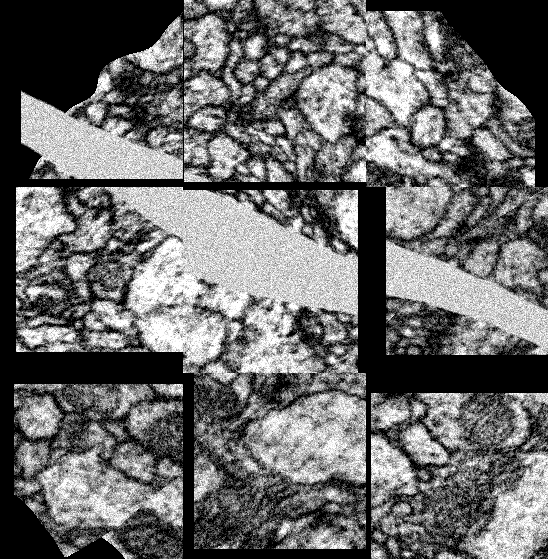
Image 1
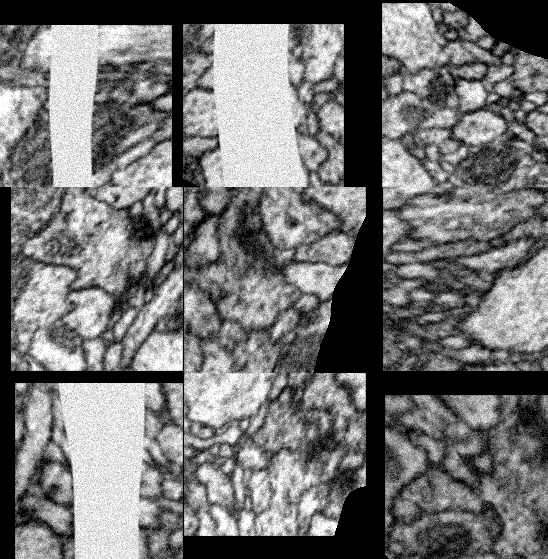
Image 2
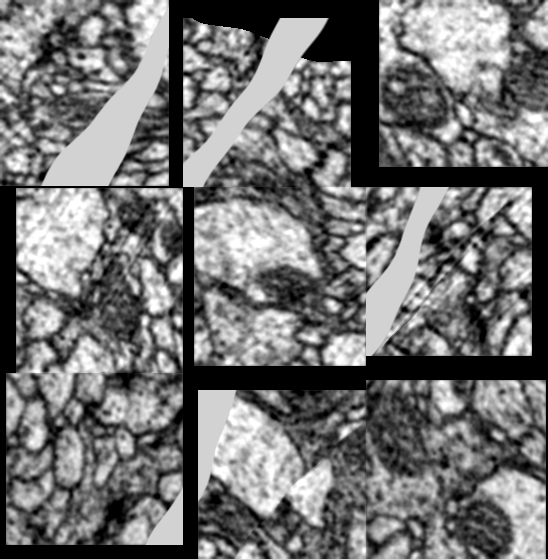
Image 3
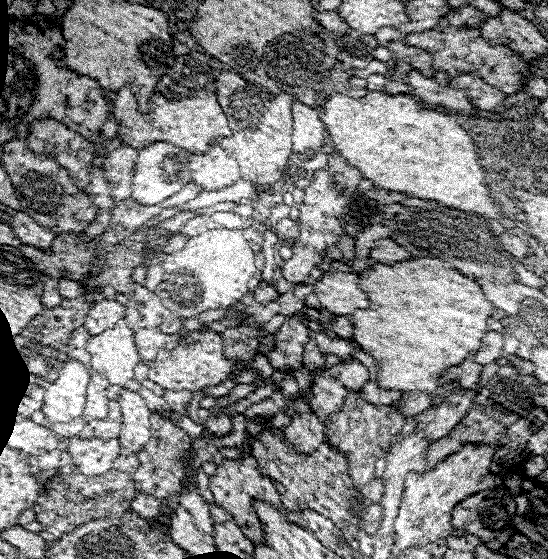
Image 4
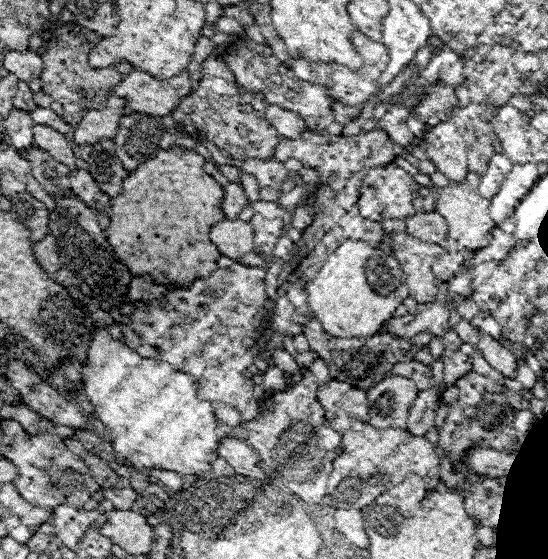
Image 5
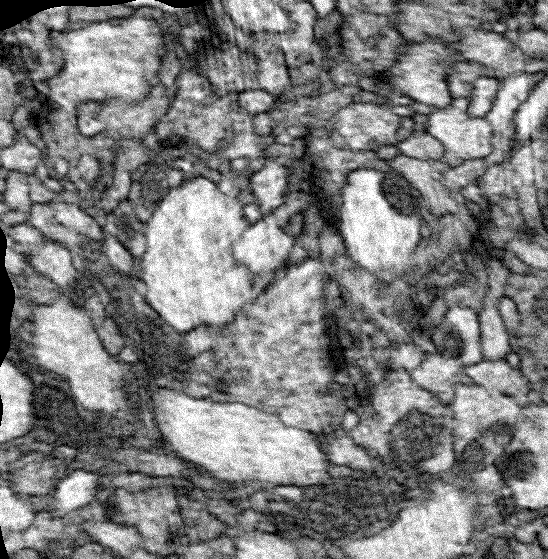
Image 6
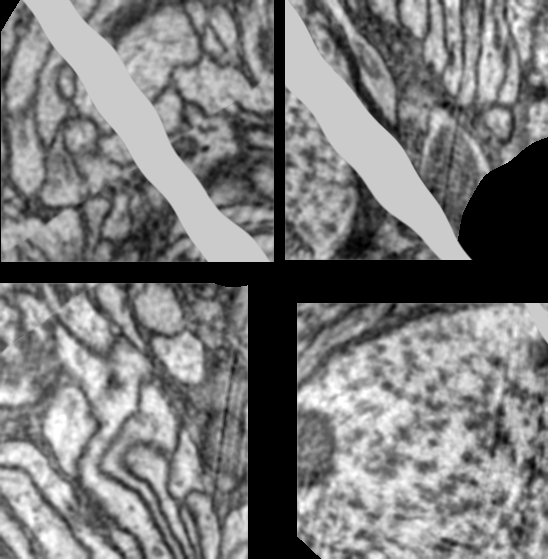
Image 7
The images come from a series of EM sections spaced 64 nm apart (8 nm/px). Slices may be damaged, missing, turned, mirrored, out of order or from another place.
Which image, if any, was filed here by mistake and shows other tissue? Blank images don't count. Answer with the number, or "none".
7

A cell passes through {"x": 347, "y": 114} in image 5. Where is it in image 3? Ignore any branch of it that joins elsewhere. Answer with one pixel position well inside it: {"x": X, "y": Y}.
{"x": 127, "y": 445}

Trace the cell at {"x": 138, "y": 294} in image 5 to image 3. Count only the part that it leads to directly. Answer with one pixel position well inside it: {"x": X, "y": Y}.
{"x": 204, "y": 551}

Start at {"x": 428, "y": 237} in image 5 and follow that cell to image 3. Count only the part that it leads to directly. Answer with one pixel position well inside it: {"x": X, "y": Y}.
{"x": 90, "y": 383}

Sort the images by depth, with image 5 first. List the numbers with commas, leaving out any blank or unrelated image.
5, 6, 1, 4, 2, 3

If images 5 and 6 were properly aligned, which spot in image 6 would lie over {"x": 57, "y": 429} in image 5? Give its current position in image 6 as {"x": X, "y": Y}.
{"x": 156, "y": 480}

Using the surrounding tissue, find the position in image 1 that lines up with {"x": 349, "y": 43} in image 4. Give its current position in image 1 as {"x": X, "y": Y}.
{"x": 429, "y": 544}

